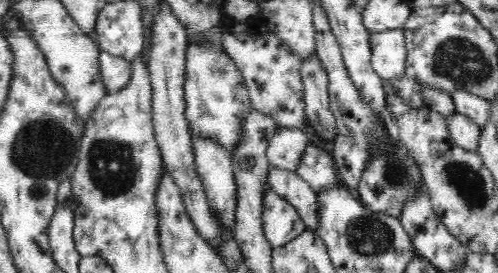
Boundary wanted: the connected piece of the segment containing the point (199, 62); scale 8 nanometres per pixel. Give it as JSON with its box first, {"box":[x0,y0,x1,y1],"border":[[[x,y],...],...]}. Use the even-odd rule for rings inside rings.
{"box":[185,47,252,151],"border":[[[190,47],[186,73],[187,81],[185,84],[187,102],[185,115],[190,122],[190,129],[193,134],[206,134],[206,136],[216,138],[216,140],[222,142],[222,145],[231,151],[237,140],[240,125],[242,125],[242,121],[244,121],[244,115],[252,111],[248,92],[246,92],[246,88],[244,88],[244,84],[242,84],[242,78],[240,78],[240,74],[238,74],[238,70],[236,70],[235,65],[232,64],[232,60],[226,56],[226,53],[218,56],[218,54],[214,54],[214,52],[210,50],[210,47]]]}

